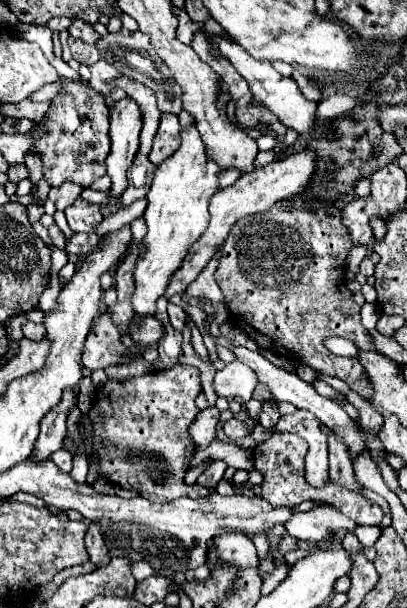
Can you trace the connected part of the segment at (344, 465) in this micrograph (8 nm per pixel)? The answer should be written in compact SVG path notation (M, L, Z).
M334 436L328 440L328 458L330 458L330 480L332 482L336 482L338 486L342 486L346 490L356 490L358 494L364 494L366 498L376 502L386 514L390 512L388 502L384 498L380 498L380 494L376 494L376 492L372 492L356 482L352 462L350 462L348 452L346 452L346 444L342 440L336 440Z

